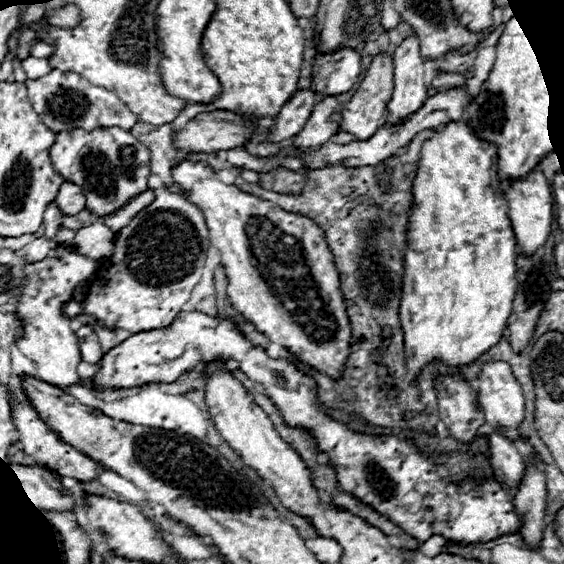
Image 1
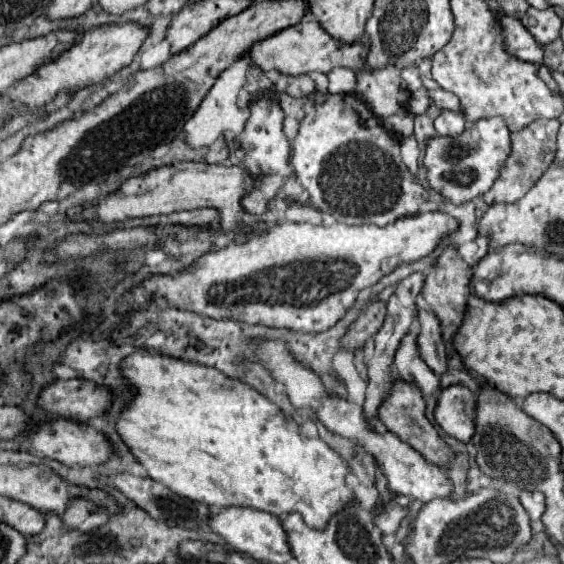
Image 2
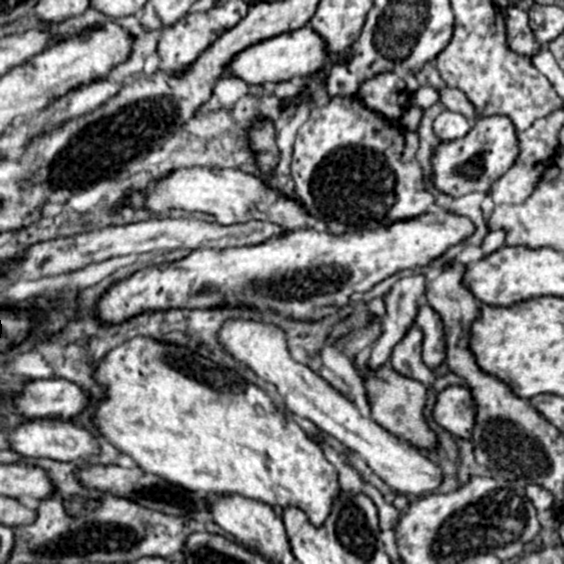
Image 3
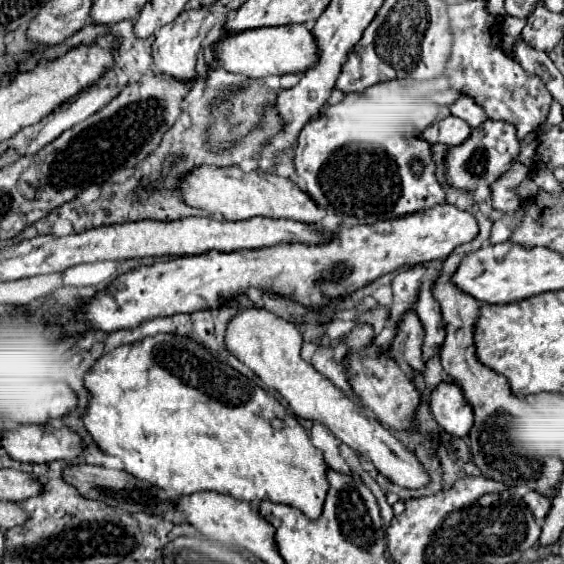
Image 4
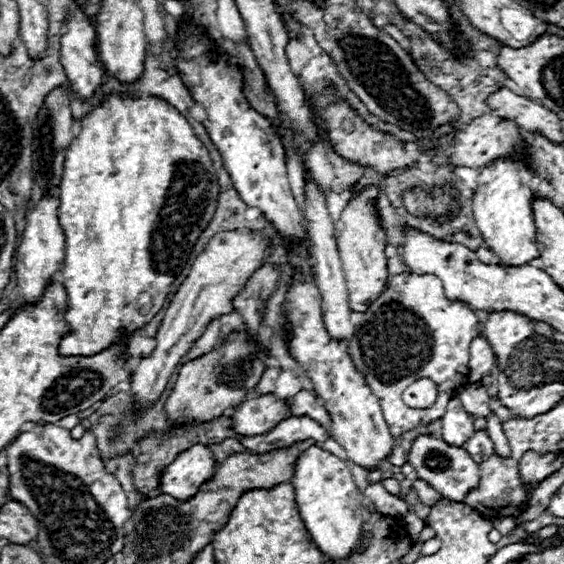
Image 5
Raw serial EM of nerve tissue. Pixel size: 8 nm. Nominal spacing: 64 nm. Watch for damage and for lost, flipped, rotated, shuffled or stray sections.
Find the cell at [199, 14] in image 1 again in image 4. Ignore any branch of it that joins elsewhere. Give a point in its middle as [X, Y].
[503, 274]

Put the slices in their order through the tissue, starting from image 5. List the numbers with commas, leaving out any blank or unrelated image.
5, 4, 3, 2, 1

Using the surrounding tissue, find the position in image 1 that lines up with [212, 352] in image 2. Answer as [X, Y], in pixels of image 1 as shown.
[378, 320]

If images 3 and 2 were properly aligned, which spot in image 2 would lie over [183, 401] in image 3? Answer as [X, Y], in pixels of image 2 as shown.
[189, 408]

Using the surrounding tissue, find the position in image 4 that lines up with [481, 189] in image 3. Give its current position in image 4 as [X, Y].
[478, 189]

